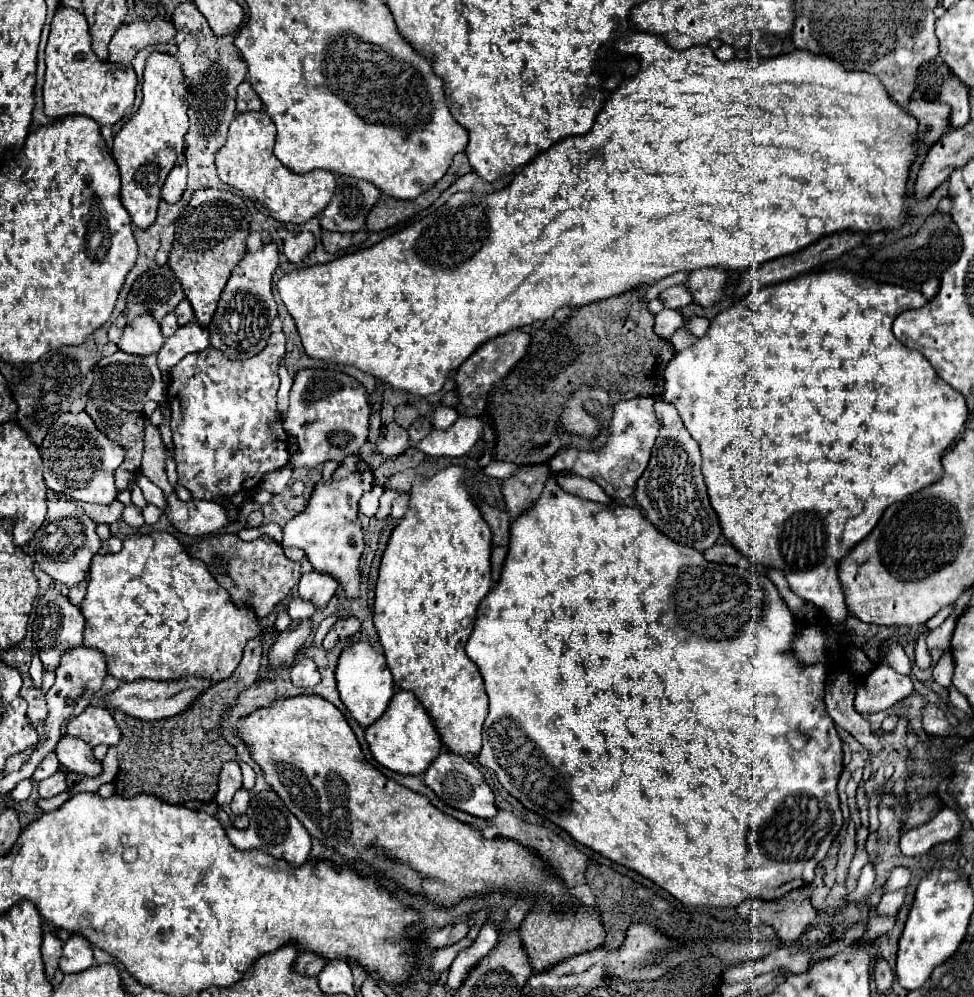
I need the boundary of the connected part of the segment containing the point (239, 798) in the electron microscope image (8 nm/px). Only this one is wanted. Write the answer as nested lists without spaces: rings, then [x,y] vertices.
[[[240,788],[240,790],[234,794],[234,798],[232,798],[232,802],[230,802],[230,808],[232,808],[232,812],[234,812],[236,816],[238,816],[238,814],[244,814],[248,802],[250,802],[250,792],[244,790],[244,788]]]

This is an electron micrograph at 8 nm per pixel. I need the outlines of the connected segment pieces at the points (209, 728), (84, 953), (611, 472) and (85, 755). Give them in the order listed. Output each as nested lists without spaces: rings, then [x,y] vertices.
[[[264,638],[250,640],[244,648],[238,670],[228,680],[212,684],[184,712],[176,716],[146,722],[118,710],[110,710],[118,728],[122,730],[122,740],[118,744],[120,772],[114,780],[118,796],[132,798],[138,794],[152,794],[168,804],[214,800],[218,788],[218,772],[222,770],[222,764],[230,760],[238,762],[236,748],[222,738],[220,722],[224,720],[224,714],[228,714],[228,710],[234,706],[238,692],[250,688],[254,680],[258,680],[262,642]]]
[[[72,934],[64,944],[60,970],[64,974],[76,974],[92,966],[94,966],[94,954],[92,954],[90,942],[82,934]]]
[[[648,396],[616,402],[612,406],[612,422],[610,422],[608,442],[602,448],[596,448],[596,450],[590,450],[590,452],[588,450],[578,450],[574,446],[564,448],[548,462],[550,470],[554,474],[572,472],[572,474],[590,478],[598,486],[602,486],[604,492],[612,498],[622,500],[622,498],[632,496],[636,480],[646,470],[654,440],[659,434],[659,424],[652,404],[654,404],[654,400],[648,398]]]
[[[62,736],[54,752],[62,762],[62,766],[74,774],[88,776],[88,778],[96,778],[102,774],[102,764],[94,758],[92,748],[78,738]]]

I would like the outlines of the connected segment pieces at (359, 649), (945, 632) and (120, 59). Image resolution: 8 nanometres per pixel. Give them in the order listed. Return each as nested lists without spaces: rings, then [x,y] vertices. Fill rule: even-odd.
[[[354,642],[348,648],[344,648],[338,660],[336,680],[338,680],[340,700],[344,702],[344,706],[350,710],[350,714],[362,728],[368,728],[386,712],[390,698],[396,692],[396,684],[392,680],[384,656],[378,654],[368,642]]]
[[[956,614],[948,616],[942,626],[938,626],[936,630],[930,632],[927,638],[927,648],[930,652],[933,648],[940,648],[940,650],[950,650],[950,640],[952,640],[952,632],[954,632],[954,624],[956,624]]]
[[[138,20],[132,24],[122,24],[110,42],[110,62],[130,64],[136,52],[146,46],[170,42],[176,36],[176,28],[168,20]]]

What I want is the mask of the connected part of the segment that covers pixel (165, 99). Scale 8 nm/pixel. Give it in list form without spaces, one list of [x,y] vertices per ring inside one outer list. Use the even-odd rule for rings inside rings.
[[[154,52],[146,60],[142,94],[144,98],[138,112],[114,136],[112,156],[122,176],[122,190],[120,190],[122,204],[128,210],[132,222],[138,228],[146,230],[156,222],[160,188],[164,186],[168,172],[174,168],[176,158],[184,152],[184,136],[188,132],[186,112],[188,112],[190,92],[184,84],[180,64],[172,56]]]

